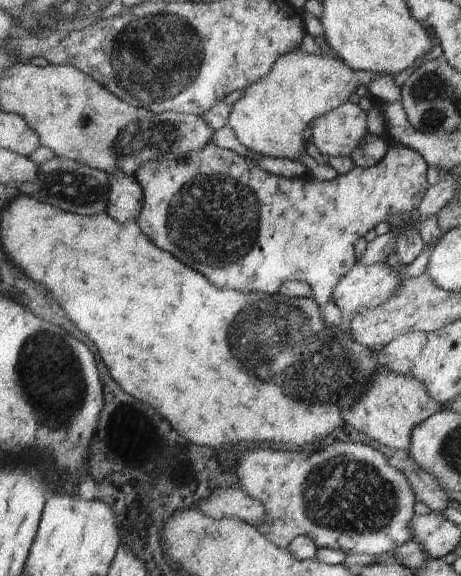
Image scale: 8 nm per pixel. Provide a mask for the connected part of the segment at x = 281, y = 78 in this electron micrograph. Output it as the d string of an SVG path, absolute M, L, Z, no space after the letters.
M289 51L287 55L281 55L279 59L277 59L276 63L272 67L272 70L265 75L263 79L259 79L259 81L253 83L249 87L245 87L244 95L233 104L233 111L231 111L231 117L229 117L229 126L233 129L237 139L242 145L245 145L245 149L249 149L249 151L253 153L257 153L264 157L269 158L277 158L277 159L290 159L291 161L297 161L300 156L301 151L305 151L306 140L306 132L308 129L309 123L313 121L313 119L317 119L317 117L321 117L321 115L325 113L329 113L334 108L339 107L345 102L348 102L349 96L352 93L355 93L355 88L358 84L361 84L364 89L367 88L367 83L371 81L375 77L374 73L369 73L367 71L352 71L349 67L346 67L340 60L334 57L330 52L322 53L321 55L309 55L309 53L303 53L303 51Z

